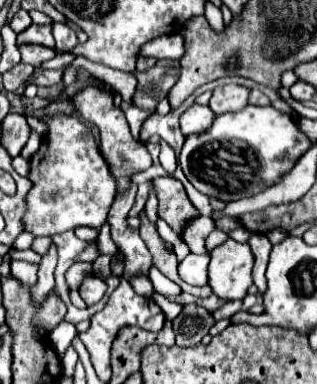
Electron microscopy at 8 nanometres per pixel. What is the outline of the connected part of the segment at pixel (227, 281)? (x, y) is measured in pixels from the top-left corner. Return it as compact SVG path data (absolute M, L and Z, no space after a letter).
M227 240L211 250L209 286L223 300L237 300L247 294L253 284L253 252L249 244Z

